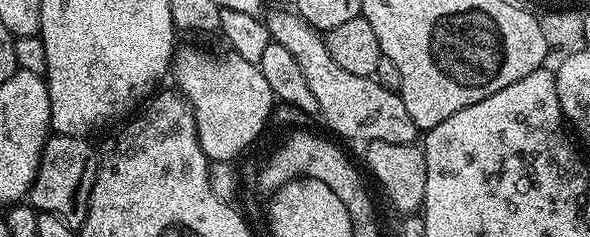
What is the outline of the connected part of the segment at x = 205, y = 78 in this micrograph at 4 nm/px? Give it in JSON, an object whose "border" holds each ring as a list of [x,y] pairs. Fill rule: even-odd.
{"border":[[[180,46],[173,60],[174,86],[191,104],[191,112],[195,115],[195,128],[201,149],[211,163],[229,163],[238,160],[242,151],[247,151],[259,139],[271,110],[277,107],[273,89],[269,89],[269,81],[265,81],[265,73],[261,73],[258,63],[245,61],[245,57],[234,53],[218,55],[215,51],[206,51],[203,47]]]}

